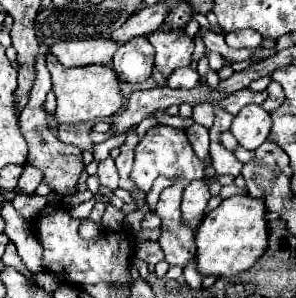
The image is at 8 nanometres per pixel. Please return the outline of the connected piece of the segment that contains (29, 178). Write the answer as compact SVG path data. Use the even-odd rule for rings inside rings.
M24 166L24 174L20 176L20 180L18 180L18 190L22 192L22 194L34 194L34 192L24 192L24 190L36 190L38 188L38 184L40 184L40 170L32 170L30 166Z

